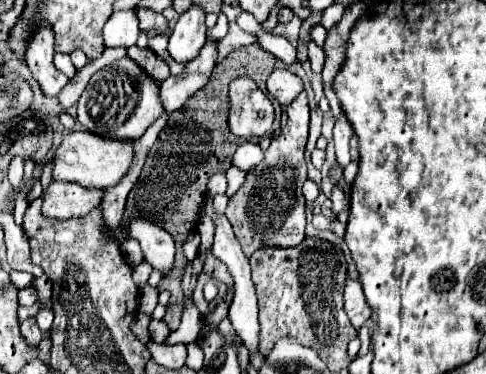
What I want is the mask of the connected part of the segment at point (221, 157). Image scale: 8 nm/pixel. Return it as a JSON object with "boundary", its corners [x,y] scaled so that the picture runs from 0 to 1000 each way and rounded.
{"boundary":[[[531,118],[477,134],[457,166],[449,166],[444,182],[436,187],[432,219],[412,246],[391,257],[379,289],[362,294],[346,316],[337,348],[325,358],[325,374],[300,422],[300,439],[292,449],[292,465],[280,497],[263,519],[255,594],[251,594],[255,631],[263,631],[259,620],[263,583],[300,578],[317,594],[329,594],[333,610],[342,610],[346,626],[354,626],[354,636],[362,642],[362,695],[354,717],[358,727],[350,738],[337,738],[337,754],[333,754],[342,759],[337,770],[354,781],[350,813],[333,850],[354,888],[370,872],[370,845],[379,818],[370,733],[374,733],[374,717],[383,711],[383,690],[374,679],[374,647],[412,594],[407,588],[412,556],[424,529],[424,487],[432,465],[465,460],[473,449],[473,417],[502,380],[490,364],[481,364],[469,342],[469,225],[477,219],[477,209],[490,209],[490,203],[510,203],[510,209],[523,209],[523,219],[531,225],[547,225],[547,209],[564,187],[564,166],[568,155],[543,139]]]}

